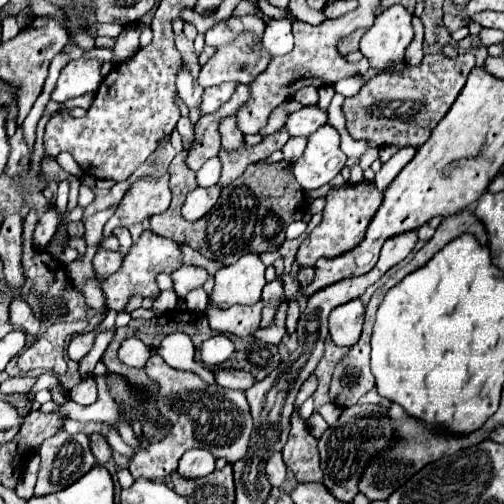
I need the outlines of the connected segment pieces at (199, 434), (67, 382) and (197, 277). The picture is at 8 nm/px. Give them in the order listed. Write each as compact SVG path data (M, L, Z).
M152 354L152 358L146 362L146 372L160 384L156 404L160 408L160 420L170 424L170 432L156 444L146 442L144 436L140 438L144 450L136 450L128 466L136 480L146 478L164 482L164 478L176 470L180 456L190 448L204 448L216 458L226 458L230 464L244 456L252 432L252 416L244 392L222 386L208 386L194 372L168 366L160 354Z
M70 362L68 364L68 374L60 378L60 384L68 390L72 390L76 384L80 384L82 378L80 378L80 370L78 370L78 364L76 362Z
M184 264L184 268L178 268L174 272L172 280L174 280L174 290L176 290L178 298L184 298L190 290L204 286L204 282L208 280L208 272L204 268L198 268L198 266Z

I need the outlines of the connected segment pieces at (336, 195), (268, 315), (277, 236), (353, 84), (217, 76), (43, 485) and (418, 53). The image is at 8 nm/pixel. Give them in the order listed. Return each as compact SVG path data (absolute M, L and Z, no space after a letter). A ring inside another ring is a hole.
M362 182L356 186L344 184L336 188L334 192L330 192L326 196L326 208L324 208L322 222L310 232L310 236L298 248L298 254L296 254L298 264L306 268L306 266L314 266L320 258L338 258L350 252L354 246L358 246L364 240L368 224L372 222L380 204L382 204L382 194L370 182Z
M278 276L264 286L262 300L264 300L264 308L262 308L262 328L266 328L266 326L270 326L274 322L274 314L276 314L280 302L284 300L284 284L282 284L282 280Z
M182 150L174 160L170 162L170 190L172 190L172 204L168 212L152 216L150 226L154 234L172 238L176 242L188 244L200 254L204 254L210 260L218 260L222 264L234 264L242 254L246 252L270 252L276 250L284 242L284 232L290 222L300 220L308 208L306 198L302 198L302 186L292 182L292 168L290 162L280 160L270 166L254 166L250 164L246 172L234 180L230 186L224 188L218 204L200 220L188 222L182 216L182 204L198 184L196 184L196 172L188 168L186 164L188 152ZM276 180L282 180L280 186L276 186ZM268 212L268 214L266 214Z
M344 78L344 80L340 80L334 88L336 88L336 92L340 92L342 96L352 96L360 86L362 86L364 82L360 82L360 80L354 80L354 78Z
M250 34L240 36L236 42L218 48L218 52L202 66L198 84L202 88L216 86L220 82L250 84L268 66L270 54Z
M58 430L54 436L44 440L38 454L42 456L42 462L40 462L40 472L38 472L34 496L46 496L46 494L68 488L70 484L74 484L80 476L84 476L96 464L96 458L90 450L88 436L86 434L68 434L66 430Z
M416 16L412 18L412 26L414 29L414 38L405 51L405 61L411 66L416 66L424 57L422 51L424 27L421 20Z

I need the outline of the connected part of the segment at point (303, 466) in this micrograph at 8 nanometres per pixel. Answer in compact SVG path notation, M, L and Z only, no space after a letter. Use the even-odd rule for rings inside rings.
M298 408L292 414L292 430L282 450L282 456L286 466L294 470L300 482L324 482L324 472L320 468L318 440L310 434L308 422L300 416Z

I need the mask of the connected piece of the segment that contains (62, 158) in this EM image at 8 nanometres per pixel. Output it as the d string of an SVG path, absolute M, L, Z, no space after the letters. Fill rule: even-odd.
M60 152L60 156L56 156L56 162L68 172L68 174L72 174L72 176L82 176L84 172L80 170L80 166L72 160L72 156L68 154L68 152Z

